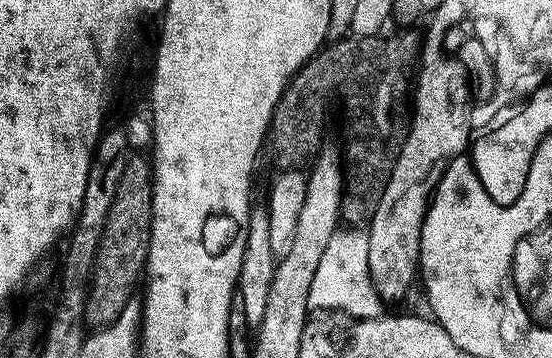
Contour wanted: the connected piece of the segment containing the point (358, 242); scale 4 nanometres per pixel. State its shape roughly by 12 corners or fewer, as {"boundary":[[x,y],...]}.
{"boundary":[[340,229],[317,265],[315,309],[375,317],[366,230]]}

